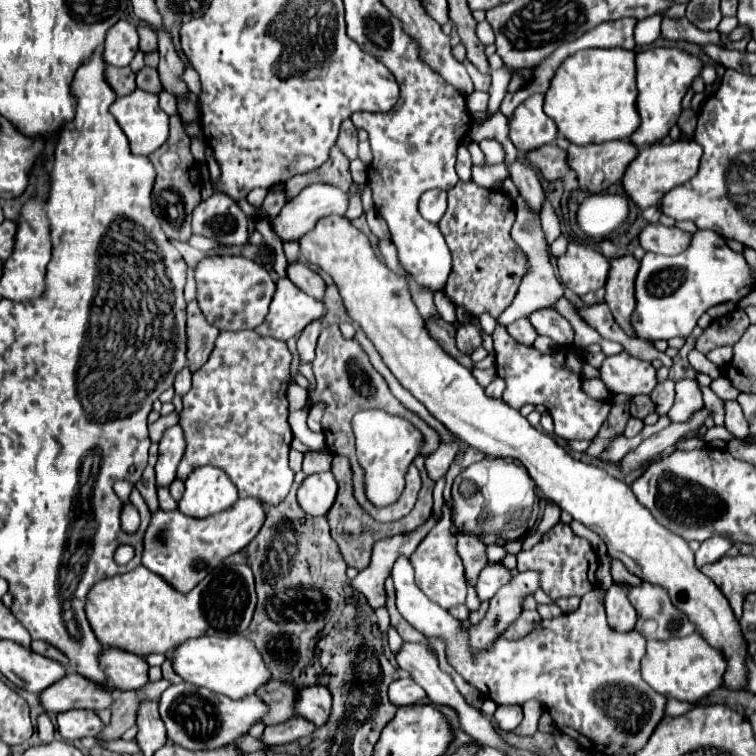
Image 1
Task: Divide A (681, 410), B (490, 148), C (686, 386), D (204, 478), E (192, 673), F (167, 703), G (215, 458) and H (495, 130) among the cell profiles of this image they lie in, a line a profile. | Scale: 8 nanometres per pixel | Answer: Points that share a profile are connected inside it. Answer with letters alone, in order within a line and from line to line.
A C
B
D
E
F
G
H

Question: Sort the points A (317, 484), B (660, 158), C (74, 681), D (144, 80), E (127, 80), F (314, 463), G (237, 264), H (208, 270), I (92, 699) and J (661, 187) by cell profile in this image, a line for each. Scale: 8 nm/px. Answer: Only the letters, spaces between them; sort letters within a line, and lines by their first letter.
A
B J
C I
D
E
F
G H

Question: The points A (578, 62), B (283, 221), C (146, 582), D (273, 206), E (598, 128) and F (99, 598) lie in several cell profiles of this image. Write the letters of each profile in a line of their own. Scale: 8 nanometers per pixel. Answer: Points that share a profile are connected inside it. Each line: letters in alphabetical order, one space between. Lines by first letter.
A E
B
C F
D

